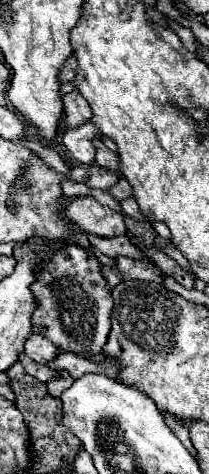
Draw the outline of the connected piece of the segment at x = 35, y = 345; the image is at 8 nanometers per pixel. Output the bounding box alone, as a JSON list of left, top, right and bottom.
[24,332,56,364]

